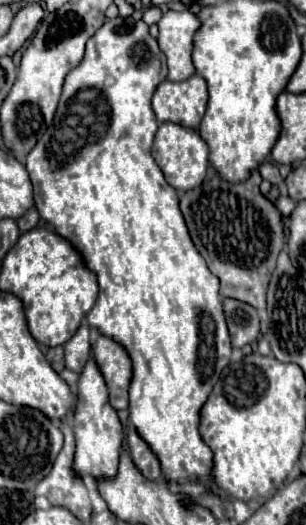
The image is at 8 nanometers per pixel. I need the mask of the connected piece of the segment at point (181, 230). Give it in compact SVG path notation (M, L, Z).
M118 16L114 20L106 20L102 24L102 28L86 42L84 60L68 72L68 76L64 80L64 90L62 90L62 98L60 98L54 122L48 126L48 130L36 142L36 146L30 150L30 154L26 158L26 170L28 170L30 180L34 184L34 206L38 208L40 216L56 230L58 236L62 236L64 240L68 240L76 248L76 252L82 256L88 270L92 270L98 278L100 292L98 292L98 300L96 300L94 308L86 316L88 324L92 328L96 328L100 334L104 334L104 336L116 340L120 346L124 346L124 350L128 352L128 356L132 360L132 380L130 380L130 388L128 388L128 396L130 396L128 420L134 424L138 436L150 446L150 450L158 458L162 474L168 482L188 484L188 482L196 480L198 484L210 488L212 482L214 482L214 478L212 478L214 454L198 432L198 420L200 420L198 410L206 402L206 398L210 396L212 386L220 378L220 372L228 366L232 346L230 346L230 336L228 336L228 328L226 328L226 320L224 320L224 312L222 312L222 300L220 300L220 294L218 294L218 278L208 270L204 258L200 258L198 250L194 248L194 244L190 240L190 234L188 234L188 228L186 228L184 218L182 218L180 208L178 208L178 194L164 180L164 174L158 168L158 164L154 162L152 152L150 152L154 134L158 130L158 122L156 122L154 110L150 106L150 100L152 100L152 94L154 94L156 86L164 80L162 60L164 60L164 54L160 52L156 40L150 36L148 26L142 20L134 20L132 16L130 18L120 18Z

